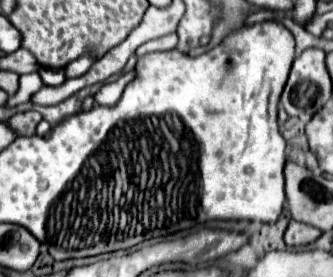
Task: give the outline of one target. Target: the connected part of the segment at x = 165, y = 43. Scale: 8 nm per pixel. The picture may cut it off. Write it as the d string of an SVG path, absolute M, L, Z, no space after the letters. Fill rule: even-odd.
M176 32L174 34L168 34L168 36L162 36L158 40L150 40L150 42L142 44L140 48L136 48L136 52L132 54L132 60L128 60L128 64L134 64L136 58L140 58L140 56L144 56L148 52L154 52L154 50L170 50L176 44L178 44L178 34Z

